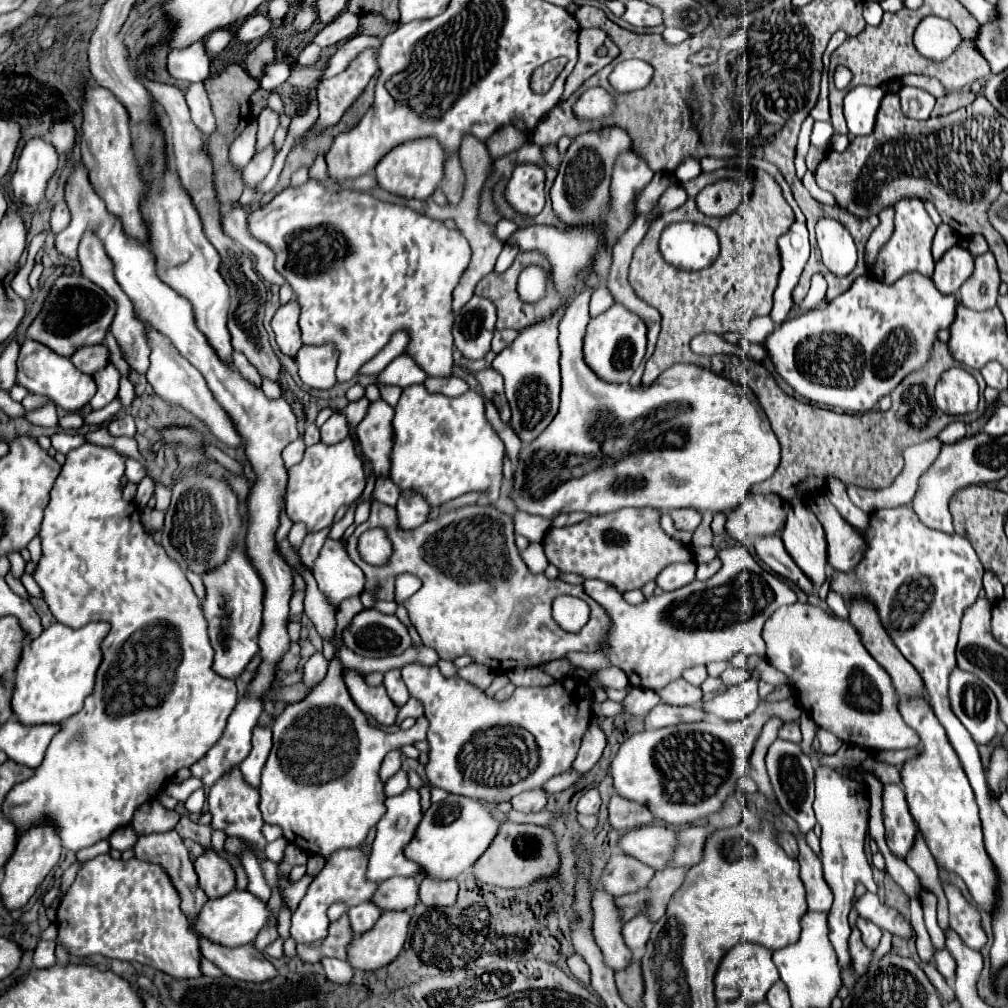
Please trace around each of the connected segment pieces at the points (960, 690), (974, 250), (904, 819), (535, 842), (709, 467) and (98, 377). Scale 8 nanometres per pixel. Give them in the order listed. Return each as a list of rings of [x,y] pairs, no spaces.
[[[954,669],[950,673],[950,707],[978,745],[988,743],[998,727],[998,701],[974,673]]]
[[[980,235],[970,237],[970,239],[968,239],[968,251],[970,251],[973,256],[977,256],[980,255],[980,253],[984,253],[984,251],[988,251],[988,245],[984,243],[984,237],[980,237]]]
[[[884,783],[882,787],[882,815],[886,827],[886,841],[892,855],[904,859],[908,849],[914,843],[914,835],[918,831],[912,815],[908,813],[908,805],[904,801],[904,791],[896,783]]]
[[[502,823],[490,847],[480,855],[480,859],[474,865],[474,875],[478,881],[506,889],[526,887],[528,883],[540,877],[556,875],[556,871],[558,871],[558,853],[554,833],[548,827],[518,825],[518,823]]]
[[[586,287],[568,305],[560,321],[560,409],[542,435],[522,447],[510,495],[518,509],[550,521],[560,513],[586,511],[604,515],[622,507],[652,507],[658,511],[688,507],[700,513],[728,513],[736,509],[750,489],[772,477],[780,465],[778,437],[758,407],[754,393],[748,387],[694,365],[682,365],[682,381],[676,381],[672,387],[662,383],[632,387],[630,383],[608,383],[600,379],[586,367],[582,353],[582,339],[590,321],[590,295],[592,289]]]
[[[108,359],[108,365],[106,365],[104,369],[100,369],[100,371],[96,371],[92,377],[94,377],[94,381],[96,381],[98,391],[96,391],[96,395],[92,397],[90,405],[92,405],[92,409],[102,409],[102,407],[106,407],[106,405],[116,397],[116,393],[118,393],[120,371],[118,371],[118,369],[112,365],[112,361]]]

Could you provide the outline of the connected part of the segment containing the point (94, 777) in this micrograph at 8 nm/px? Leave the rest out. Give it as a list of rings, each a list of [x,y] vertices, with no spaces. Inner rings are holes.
[[[86,443],[78,449],[72,449],[66,455],[66,463],[62,465],[62,471],[56,479],[56,485],[50,493],[50,503],[44,509],[44,521],[42,521],[42,529],[40,529],[40,539],[42,539],[42,557],[38,563],[38,569],[34,573],[36,583],[42,587],[44,591],[44,601],[48,603],[52,615],[56,617],[58,623],[68,625],[68,627],[84,627],[86,623],[92,621],[104,621],[110,625],[108,635],[104,637],[100,649],[102,649],[102,663],[96,671],[96,685],[92,695],[86,697],[82,711],[78,711],[74,717],[66,719],[60,725],[60,731],[52,737],[46,755],[42,759],[42,763],[34,769],[34,775],[28,777],[26,781],[14,785],[2,805],[2,813],[8,821],[14,823],[14,827],[18,829],[18,835],[22,835],[24,831],[28,831],[30,827],[38,825],[38,823],[50,823],[56,827],[62,849],[68,851],[78,851],[84,847],[90,847],[102,839],[108,839],[116,829],[130,825],[134,811],[146,803],[156,799],[156,795],[164,789],[164,785],[176,775],[178,769],[182,767],[190,767],[198,761],[198,757],[204,757],[204,753],[208,753],[208,749],[220,739],[226,721],[230,717],[230,713],[234,711],[236,703],[238,703],[238,691],[236,691],[236,683],[234,679],[226,679],[220,677],[214,669],[214,649],[210,645],[208,639],[208,623],[204,621],[204,613],[200,609],[200,599],[196,597],[190,581],[186,579],[184,571],[176,565],[176,561],[172,561],[166,553],[162,545],[156,545],[152,541],[152,537],[146,535],[142,523],[140,523],[140,513],[138,507],[130,501],[122,499],[122,489],[120,489],[120,479],[124,475],[124,459],[120,457],[120,453],[116,453],[110,447],[100,447],[100,445],[92,445]]]

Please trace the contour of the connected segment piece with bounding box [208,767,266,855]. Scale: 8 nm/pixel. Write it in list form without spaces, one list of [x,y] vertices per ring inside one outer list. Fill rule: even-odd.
[[[232,767],[226,777],[220,777],[208,791],[208,803],[210,803],[210,813],[212,813],[212,829],[222,829],[226,835],[236,835],[242,837],[244,841],[252,843],[254,849],[258,849],[260,855],[264,855],[264,837],[262,837],[262,813],[258,809],[258,789],[248,785],[240,773],[238,767]]]

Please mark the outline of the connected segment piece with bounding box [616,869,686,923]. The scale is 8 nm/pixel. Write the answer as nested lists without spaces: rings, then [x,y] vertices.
[[[664,869],[656,871],[652,881],[634,893],[626,893],[616,897],[616,907],[620,909],[620,917],[624,921],[630,921],[632,917],[646,915],[652,923],[656,923],[664,913],[668,905],[668,897],[682,885],[686,869]]]

